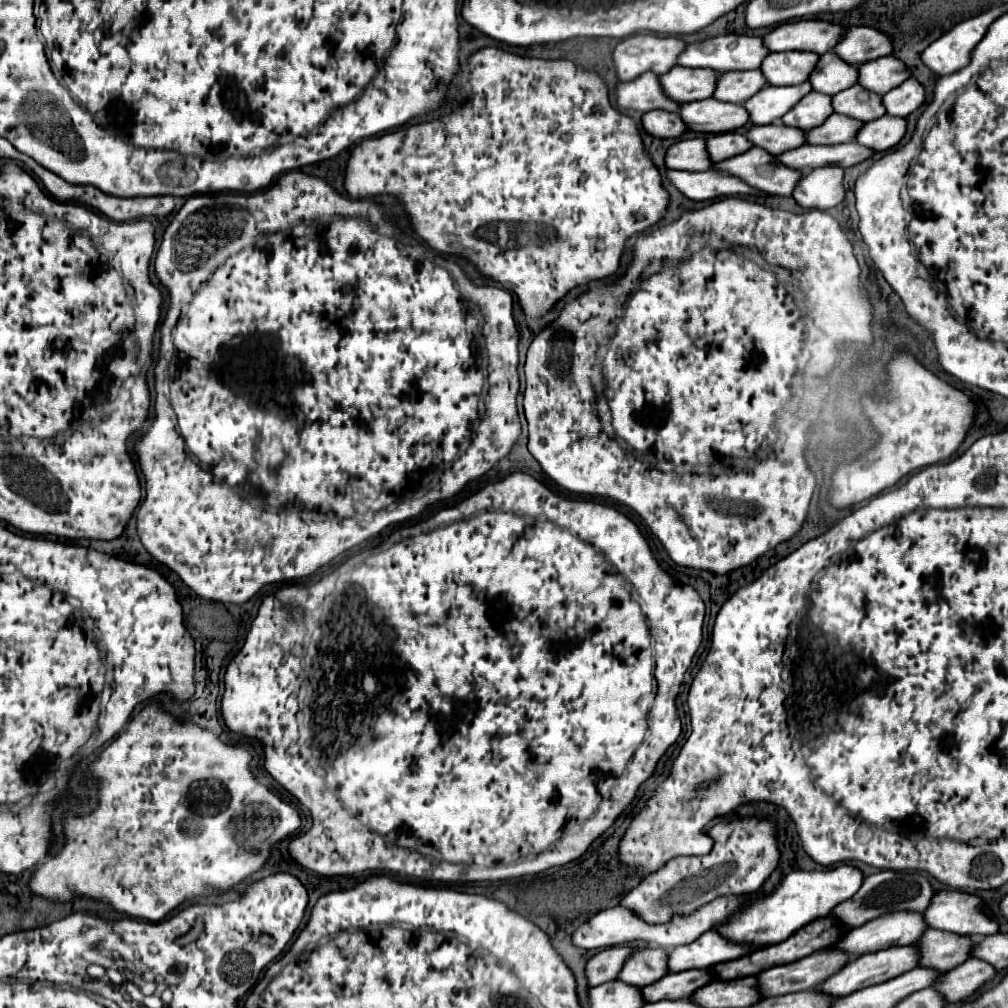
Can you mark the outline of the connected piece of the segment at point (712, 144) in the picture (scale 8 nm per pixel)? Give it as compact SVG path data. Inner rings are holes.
M737 132L713 134L713 136L707 136L707 140L705 140L705 148L707 148L707 154L713 164L727 160L739 152L745 152L751 146L753 144L743 134L737 134Z

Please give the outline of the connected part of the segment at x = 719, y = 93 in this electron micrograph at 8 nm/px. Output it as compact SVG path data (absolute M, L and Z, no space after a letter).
M761 70L717 74L713 98L719 102L741 104L741 102L745 102L745 98L751 98L765 84L767 82L765 82L765 78L761 78Z

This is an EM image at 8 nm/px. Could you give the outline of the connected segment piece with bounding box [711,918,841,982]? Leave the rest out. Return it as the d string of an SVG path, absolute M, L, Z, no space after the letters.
M825 918L821 920L815 920L803 928L799 928L795 934L791 934L787 940L779 942L779 944L769 944L769 946L763 946L763 948L757 948L755 952L749 952L741 958L735 958L731 962L721 962L721 964L715 964L711 968L715 980L723 980L723 982L729 982L729 980L735 980L735 978L745 978L745 976L757 976L761 970L767 970L769 966L779 966L779 964L785 964L785 962L795 962L797 958L805 958L817 950L823 950L825 946L829 946L829 942L833 942L833 938L839 938L841 934L837 934L837 930L833 930L833 926L829 926L829 922L825 922Z

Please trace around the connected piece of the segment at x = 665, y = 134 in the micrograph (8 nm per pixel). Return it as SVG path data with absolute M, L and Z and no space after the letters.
M651 110L641 116L643 128L647 134L657 138L677 138L685 132L685 124L681 124L681 118L677 118L675 112L667 110Z

